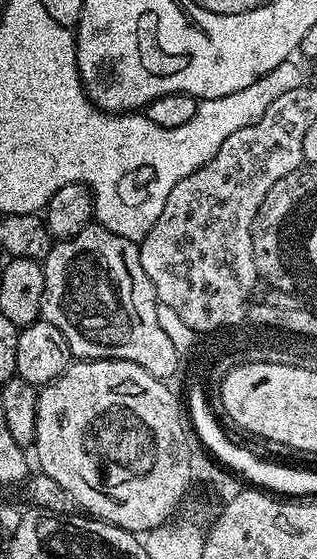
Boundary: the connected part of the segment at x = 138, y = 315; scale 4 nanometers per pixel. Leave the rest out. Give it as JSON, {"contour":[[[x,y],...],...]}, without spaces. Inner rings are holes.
{"contour":[[[91,223],[84,231],[80,231],[80,235],[55,240],[41,266],[41,316],[52,323],[52,327],[60,327],[75,358],[84,361],[135,361],[140,367],[144,367],[144,371],[159,379],[170,379],[177,371],[180,355],[176,347],[172,347],[172,339],[168,339],[168,335],[164,335],[160,328],[160,319],[156,319],[160,302],[148,275],[144,275],[144,267],[140,267],[138,245],[131,238],[121,237],[108,231],[103,225]]]}

